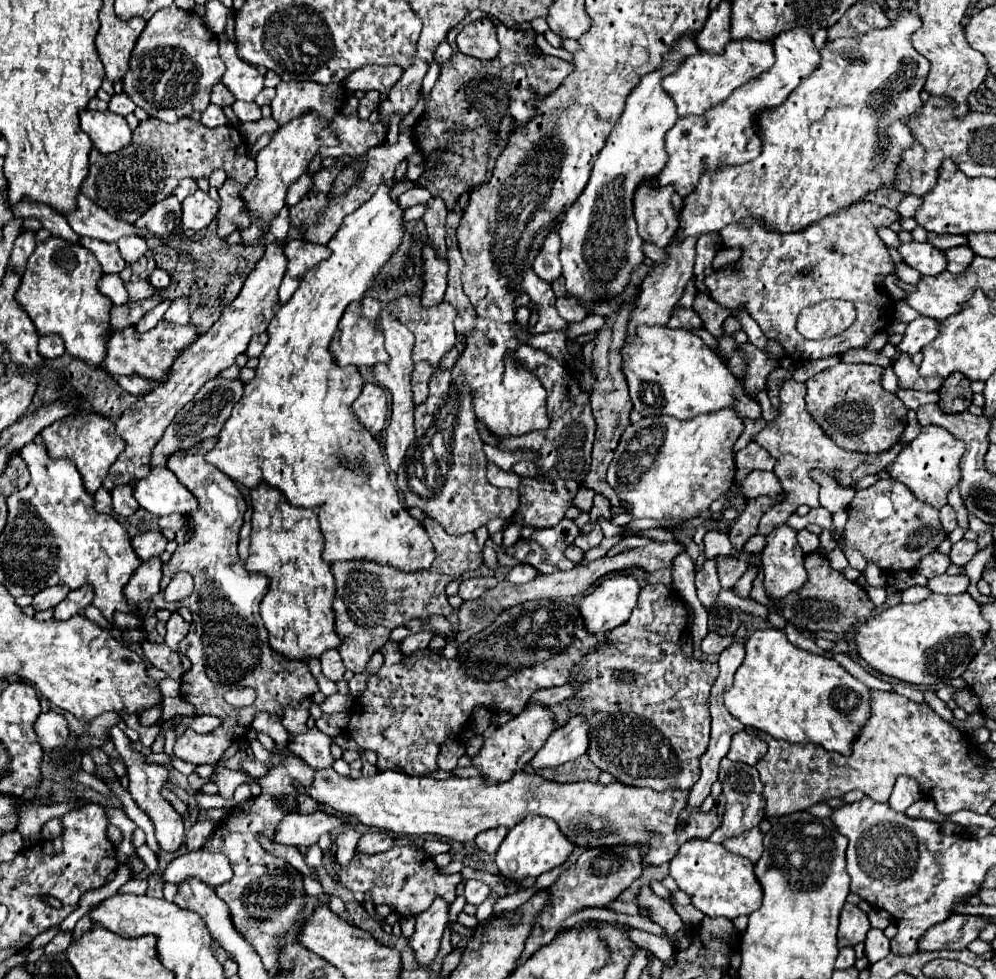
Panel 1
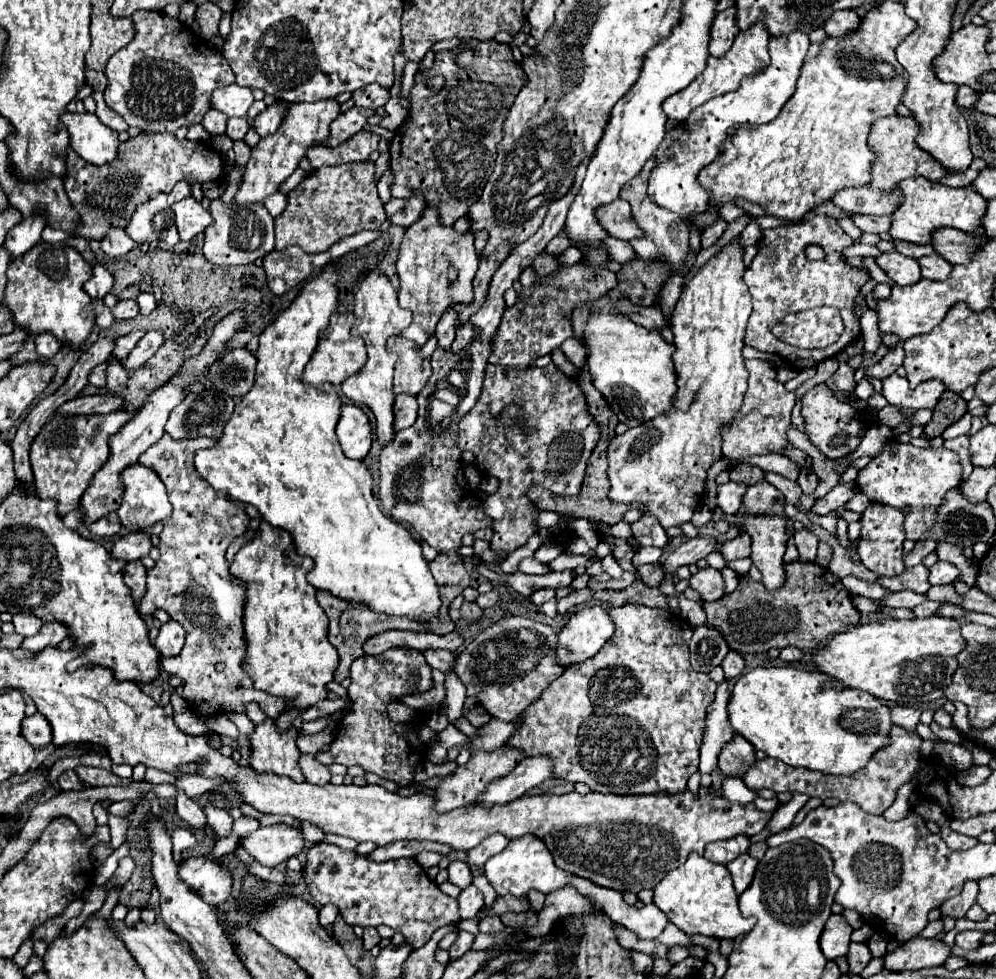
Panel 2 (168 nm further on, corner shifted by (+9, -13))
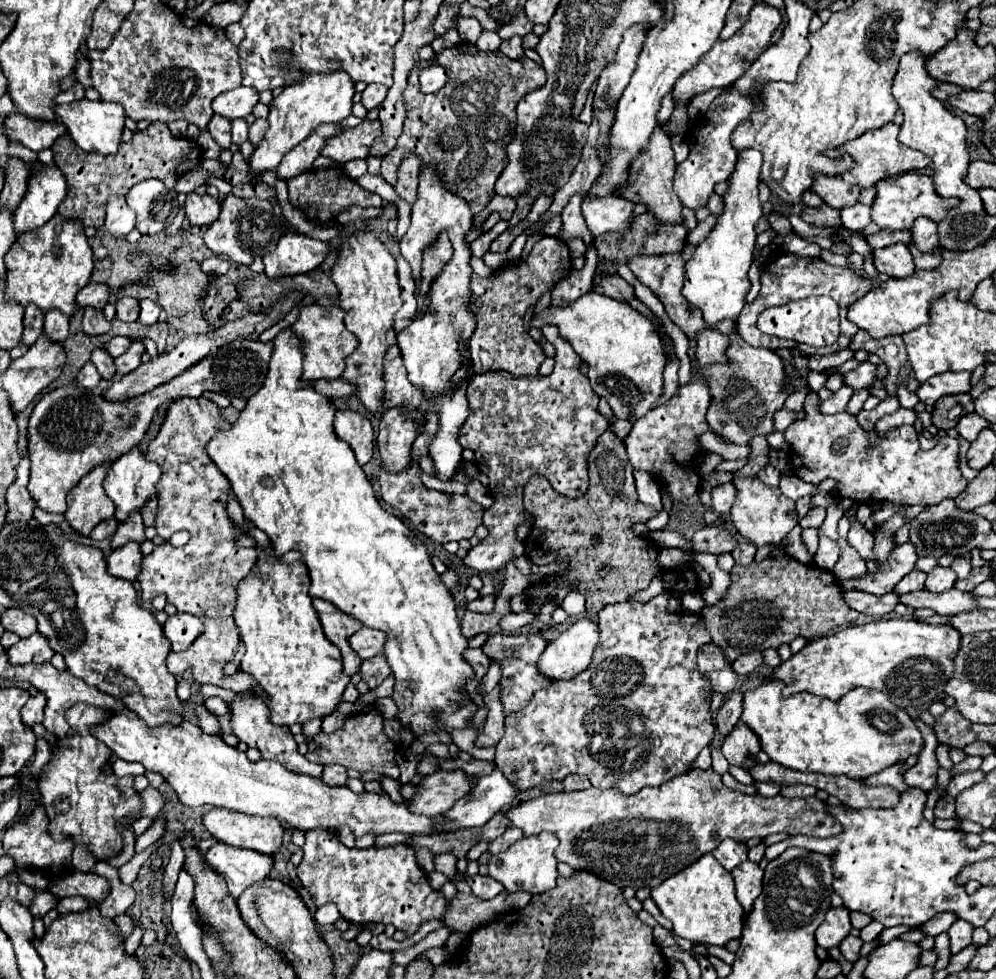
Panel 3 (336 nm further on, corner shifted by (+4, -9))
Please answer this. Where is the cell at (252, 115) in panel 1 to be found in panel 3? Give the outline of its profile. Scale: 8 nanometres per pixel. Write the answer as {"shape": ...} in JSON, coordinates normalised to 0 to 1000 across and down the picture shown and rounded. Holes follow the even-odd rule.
{"shape":[[[233,123],[233,145],[243,147],[249,143],[249,127],[247,123]]]}

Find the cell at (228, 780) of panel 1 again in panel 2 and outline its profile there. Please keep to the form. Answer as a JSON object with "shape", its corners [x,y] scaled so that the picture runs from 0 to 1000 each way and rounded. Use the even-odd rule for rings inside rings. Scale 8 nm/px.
{"shape":[[[302,842],[304,844],[304,854],[306,854],[306,858],[310,858],[310,860],[324,860],[324,856],[326,856],[326,850],[320,846],[320,844],[314,844],[314,842]]]}

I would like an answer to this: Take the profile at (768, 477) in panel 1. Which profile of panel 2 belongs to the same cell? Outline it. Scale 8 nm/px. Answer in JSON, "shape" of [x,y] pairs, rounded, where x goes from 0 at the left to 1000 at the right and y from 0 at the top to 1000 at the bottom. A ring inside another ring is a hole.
{"shape":[[[740,492],[724,494],[720,498],[720,517],[728,525],[740,525],[740,521],[744,519],[746,503],[750,503],[750,496],[748,494],[740,494]]]}

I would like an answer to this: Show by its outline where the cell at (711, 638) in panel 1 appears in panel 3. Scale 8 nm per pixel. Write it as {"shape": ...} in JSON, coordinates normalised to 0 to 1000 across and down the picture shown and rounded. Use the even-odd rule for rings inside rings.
{"shape":[[[753,666],[753,668],[747,668],[747,670],[739,672],[739,674],[735,676],[735,682],[737,682],[739,688],[749,691],[749,688],[757,686],[763,678],[765,678],[765,668],[763,668],[763,666]]]}

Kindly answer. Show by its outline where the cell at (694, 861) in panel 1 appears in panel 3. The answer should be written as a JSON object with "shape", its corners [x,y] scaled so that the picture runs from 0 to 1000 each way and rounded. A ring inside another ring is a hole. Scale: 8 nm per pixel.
{"shape":[[[711,872],[687,891],[673,895],[667,903],[655,907],[655,917],[667,938],[677,946],[677,952],[693,962],[709,962],[727,966],[735,958],[743,958],[747,944],[747,927],[739,919],[739,905],[735,893],[723,885],[723,880]]]}

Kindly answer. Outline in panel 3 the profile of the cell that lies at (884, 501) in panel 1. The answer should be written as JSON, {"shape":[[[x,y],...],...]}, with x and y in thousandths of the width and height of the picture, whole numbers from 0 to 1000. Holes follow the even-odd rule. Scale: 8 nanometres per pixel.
{"shape":[[[898,525],[896,529],[892,529],[890,533],[886,533],[884,537],[878,539],[876,547],[878,547],[878,566],[880,566],[880,574],[888,576],[892,572],[892,568],[896,566],[896,547],[900,545],[902,539],[906,539],[908,529]]]}

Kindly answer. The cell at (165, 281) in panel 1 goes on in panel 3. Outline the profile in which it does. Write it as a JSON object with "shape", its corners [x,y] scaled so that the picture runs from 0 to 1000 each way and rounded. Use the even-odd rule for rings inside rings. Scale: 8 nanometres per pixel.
{"shape":[[[143,306],[141,308],[141,325],[139,325],[139,329],[143,329],[143,331],[155,331],[157,327],[159,327],[159,321],[161,321],[161,313],[157,311],[157,308],[153,308],[153,306]]]}

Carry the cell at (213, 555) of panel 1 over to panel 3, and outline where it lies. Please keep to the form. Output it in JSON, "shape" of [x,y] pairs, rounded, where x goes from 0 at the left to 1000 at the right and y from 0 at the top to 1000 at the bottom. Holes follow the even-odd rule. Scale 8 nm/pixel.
{"shape":[[[181,407],[173,411],[159,445],[151,451],[147,468],[155,470],[163,478],[163,488],[157,494],[159,529],[155,537],[159,547],[169,552],[177,541],[189,541],[191,552],[183,560],[175,560],[171,554],[165,554],[155,558],[151,568],[145,568],[143,586],[139,588],[143,601],[141,613],[149,617],[157,609],[165,607],[179,625],[193,627],[205,637],[205,646],[187,664],[169,668],[169,684],[173,688],[183,688],[189,682],[201,699],[217,699],[235,707],[253,707],[269,719],[269,711],[261,707],[261,699],[257,699],[249,686],[239,684],[235,688],[225,688],[225,680],[233,676],[241,660],[241,644],[233,631],[237,599],[259,570],[257,560],[243,560],[237,556],[243,541],[237,539],[227,521],[231,494],[205,460],[211,447],[229,435],[231,433],[221,425],[215,411],[207,407]]]}

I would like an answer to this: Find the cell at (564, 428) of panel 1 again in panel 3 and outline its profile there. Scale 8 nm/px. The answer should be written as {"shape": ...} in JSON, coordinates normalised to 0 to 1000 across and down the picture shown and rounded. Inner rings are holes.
{"shape":[[[546,331],[544,341],[558,355],[558,372],[552,384],[538,382],[532,386],[518,386],[510,380],[486,380],[476,384],[468,398],[472,423],[466,435],[462,437],[460,451],[466,458],[476,460],[478,476],[492,488],[490,498],[496,509],[496,515],[490,521],[486,521],[486,537],[492,545],[480,558],[476,558],[466,570],[466,576],[478,584],[502,582],[506,576],[526,566],[526,554],[518,550],[518,541],[526,533],[524,498],[534,484],[550,488],[556,501],[566,507],[586,507],[586,503],[590,501],[590,464],[594,462],[600,445],[610,437],[610,429],[600,421],[600,404],[596,402],[590,386],[582,380],[584,368],[578,364],[570,347],[566,347],[552,331]]]}

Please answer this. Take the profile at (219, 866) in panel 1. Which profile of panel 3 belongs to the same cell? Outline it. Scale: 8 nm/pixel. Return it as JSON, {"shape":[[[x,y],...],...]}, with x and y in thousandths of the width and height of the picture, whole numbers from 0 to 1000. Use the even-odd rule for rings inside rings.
{"shape":[[[217,860],[205,874],[207,883],[219,891],[235,917],[239,917],[251,903],[261,901],[273,889],[273,874],[265,874],[257,868],[245,868]]]}

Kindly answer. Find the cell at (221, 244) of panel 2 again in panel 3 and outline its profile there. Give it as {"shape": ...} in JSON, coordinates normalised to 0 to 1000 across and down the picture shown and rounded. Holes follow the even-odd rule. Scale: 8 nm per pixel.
{"shape":[[[229,198],[221,206],[221,210],[223,210],[221,223],[215,229],[211,229],[205,239],[207,251],[217,261],[251,272],[257,261],[267,261],[269,257],[275,257],[275,253],[283,241],[283,231],[281,231],[281,225],[275,221],[273,208],[269,204],[239,202],[235,198]]]}

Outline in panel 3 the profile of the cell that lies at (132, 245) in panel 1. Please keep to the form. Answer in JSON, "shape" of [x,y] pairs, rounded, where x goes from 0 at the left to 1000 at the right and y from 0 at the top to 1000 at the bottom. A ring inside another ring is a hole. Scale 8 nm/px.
{"shape":[[[110,200],[106,210],[106,229],[104,233],[114,243],[127,243],[137,229],[137,219],[129,212],[124,200]]]}

